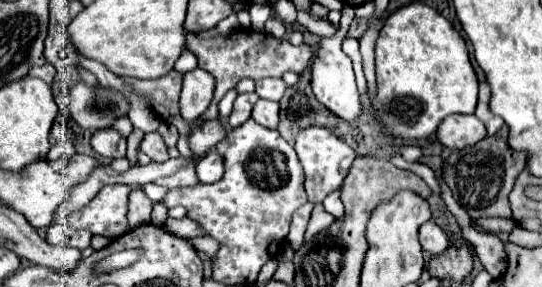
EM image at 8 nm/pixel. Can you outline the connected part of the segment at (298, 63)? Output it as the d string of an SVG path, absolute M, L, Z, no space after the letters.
M239 29L229 33L227 37L217 37L211 41L199 41L193 33L187 33L187 47L197 55L199 67L205 69L215 77L215 97L205 111L201 119L217 119L219 109L217 103L223 99L223 95L233 89L241 79L261 79L261 77L283 77L283 73L293 71L293 73L303 73L311 59L313 59L313 49L307 43L293 45L289 41L279 41L271 37L269 33L263 31L253 31L253 29Z

